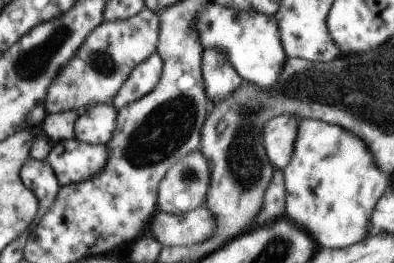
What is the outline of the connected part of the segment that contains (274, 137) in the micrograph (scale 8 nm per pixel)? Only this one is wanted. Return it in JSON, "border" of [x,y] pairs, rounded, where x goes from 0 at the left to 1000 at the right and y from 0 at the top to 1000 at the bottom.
{"border":[[[711,437],[683,452],[662,487],[662,525],[695,643],[728,635],[754,529],[754,483],[764,449],[741,437]]]}

